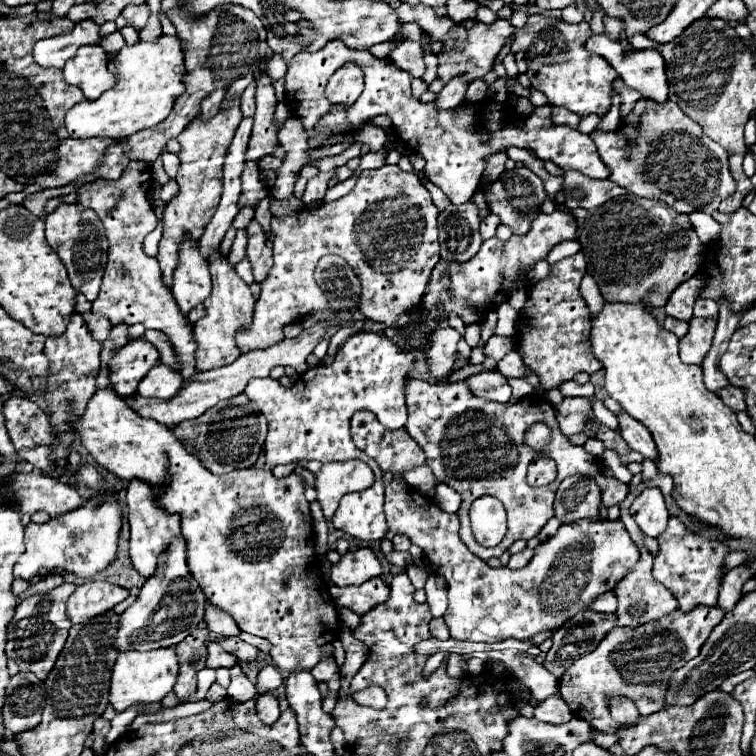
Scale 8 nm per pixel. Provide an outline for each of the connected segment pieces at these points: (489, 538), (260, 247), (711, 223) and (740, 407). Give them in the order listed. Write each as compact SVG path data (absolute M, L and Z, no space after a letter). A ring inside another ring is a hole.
M494 497L476 499L470 507L470 521L476 541L484 547L498 545L507 531L504 505Z
M252 219L246 233L248 233L246 257L252 265L254 281L262 283L264 277L268 277L268 269L272 267L272 249L266 247L266 233L262 231L262 225L258 221Z
M694 211L688 217L690 217L692 229L696 229L696 235L700 237L700 241L704 241L704 245L718 241L718 233L720 233L718 221L714 221L710 215L706 215L702 211Z
M726 385L724 389L720 389L720 399L732 409L732 411L746 411L746 403L744 403L744 391L736 389L732 385Z

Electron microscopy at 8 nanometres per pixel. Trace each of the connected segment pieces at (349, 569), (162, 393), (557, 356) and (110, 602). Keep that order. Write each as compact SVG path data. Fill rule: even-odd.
M356 549L348 551L336 565L330 569L330 579L338 587L346 585L362 585L372 577L382 573L382 565L372 549Z
M160 363L160 365L152 367L150 373L140 381L138 395L170 399L180 391L182 383L184 383L184 379L180 377L180 373L176 373L170 367Z
M582 253L554 263L550 275L532 285L528 301L520 311L516 351L520 353L524 365L536 371L544 391L560 389L564 381L572 381L572 377L580 371L596 373L602 369L596 357L592 357L592 345L588 341L592 317L580 295L580 281L584 275L586 261Z
M86 581L82 583L66 603L66 613L72 623L86 623L98 617L130 595L128 589L110 585L106 581Z

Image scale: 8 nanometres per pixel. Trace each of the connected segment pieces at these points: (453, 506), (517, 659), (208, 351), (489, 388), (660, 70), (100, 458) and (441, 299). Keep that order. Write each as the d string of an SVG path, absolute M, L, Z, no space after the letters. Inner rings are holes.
M438 485L436 487L436 495L434 495L434 501L440 509L444 511L450 511L450 513L456 513L460 503L462 503L462 497L454 491L454 489L448 489L448 485Z
M516 649L495 650L474 652L472 655L462 655L464 661L468 661L470 657L477 657L484 661L494 659L499 660L510 667L512 675L518 677L532 693L532 697L536 701L548 699L550 695L558 693L558 681L554 677L550 677L550 673L538 665L534 659L529 657L520 657L520 652Z
M220 253L212 255L210 273L212 273L212 293L204 301L206 317L202 317L194 325L194 339L198 341L196 367L200 367L200 371L204 371L202 367L212 367L212 355L234 355L234 359L242 355L236 345L236 333L240 329L248 329L248 325L252 323L252 313L256 303L256 299L250 293L250 287L236 275L228 259L222 257Z
M498 371L472 375L466 379L466 383L476 397L482 397L486 401L498 401L498 403L510 401L510 385L504 379L504 375L500 375Z
M594 33L586 47L598 55L602 55L616 71L618 75L622 77L622 81L640 91L642 97L648 97L652 101L658 101L658 103L664 103L668 99L668 81L666 81L666 69L664 69L664 57L656 51L656 49L632 49L632 47L626 47L622 45L620 41L616 39L610 39L608 33Z
M110 387L104 389L104 391L96 391L88 403L88 409L86 413L76 421L76 433L80 435L84 447L90 451L90 455L102 465L106 467L108 471L112 471L114 475L118 475L120 479L126 479L130 481L132 477L142 477L142 481L148 481L150 485L164 485L164 493L160 493L160 505L166 513L178 513L180 519L182 519L182 537L186 541L186 563L188 563L188 569L192 573L192 577L198 581L198 585L202 587L202 591L206 591L206 597L212 605L220 607L222 611L230 613L234 617L234 621L238 623L238 627L242 631L248 631L248 633L254 633L258 637L264 637L272 643L272 661L278 669L282 671L292 671L296 669L298 665L304 667L304 669L312 669L322 657L322 647L336 641L336 631L334 627L340 627L340 615L328 595L328 587L326 583L322 581L320 577L320 563L316 559L316 545L314 545L314 529L312 529L312 515L310 515L310 503L306 501L304 497L304 487L302 487L302 481L300 481L300 475L298 473L292 473L284 479L276 479L272 475L270 469L242 469L242 471L232 471L232 473L226 473L226 475L212 475L208 469L204 469L204 465L200 465L198 457L192 457L184 445L180 445L180 441L176 441L174 433L170 427L154 421L154 419L144 419L140 417L136 411L132 411L126 401L122 397L118 397Z
M556 209L550 215L540 213L540 217L536 217L532 221L532 229L530 229L528 235L522 235L522 237L512 235L508 241L500 241L496 237L486 239L482 243L482 249L476 253L476 257L472 257L470 261L462 263L464 267L460 267L456 263L440 261L438 267L434 269L434 273L432 273L430 291L424 297L424 313L422 313L422 317L424 319L436 317L438 305L444 305L446 313L456 311L464 319L464 323L482 321L488 315L488 311L496 305L496 301L508 295L508 287L518 277L520 271L530 271L534 267L534 263L544 259L548 255L548 251L554 245L558 245L560 241L574 239L576 237L576 229L578 229L576 219L570 213L562 213L562 211ZM448 271L456 271L456 277L454 277L454 273L448 273ZM442 275L450 275L452 281L450 281L450 285L446 289L436 289L436 281Z

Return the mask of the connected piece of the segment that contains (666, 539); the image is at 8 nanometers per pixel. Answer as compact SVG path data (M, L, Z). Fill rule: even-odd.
M670 517L666 531L658 537L660 553L654 557L654 579L662 583L680 603L680 611L688 613L696 605L712 607L718 599L720 579L722 579L722 561L728 553L728 547L718 541L710 541L698 533L686 531L680 519Z

